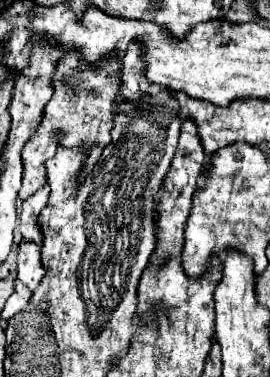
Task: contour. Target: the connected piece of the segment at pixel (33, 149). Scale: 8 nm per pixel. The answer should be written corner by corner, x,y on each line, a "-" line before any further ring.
70,51
58,61
56,73
54,73
54,95
50,103
44,109
42,121
32,133
32,137
26,141
22,149
22,163
24,163
24,175
22,175
22,189
18,193
18,201
24,201
32,193
36,193
46,183
46,167
44,163
50,159
50,155
56,153
58,145
64,147
84,147
90,149
88,161
84,171
92,171
96,165
104,145
110,141
110,129
112,129
112,103
118,95
120,79
112,79
112,71
122,71
120,63
100,63
100,67
88,67
76,51

